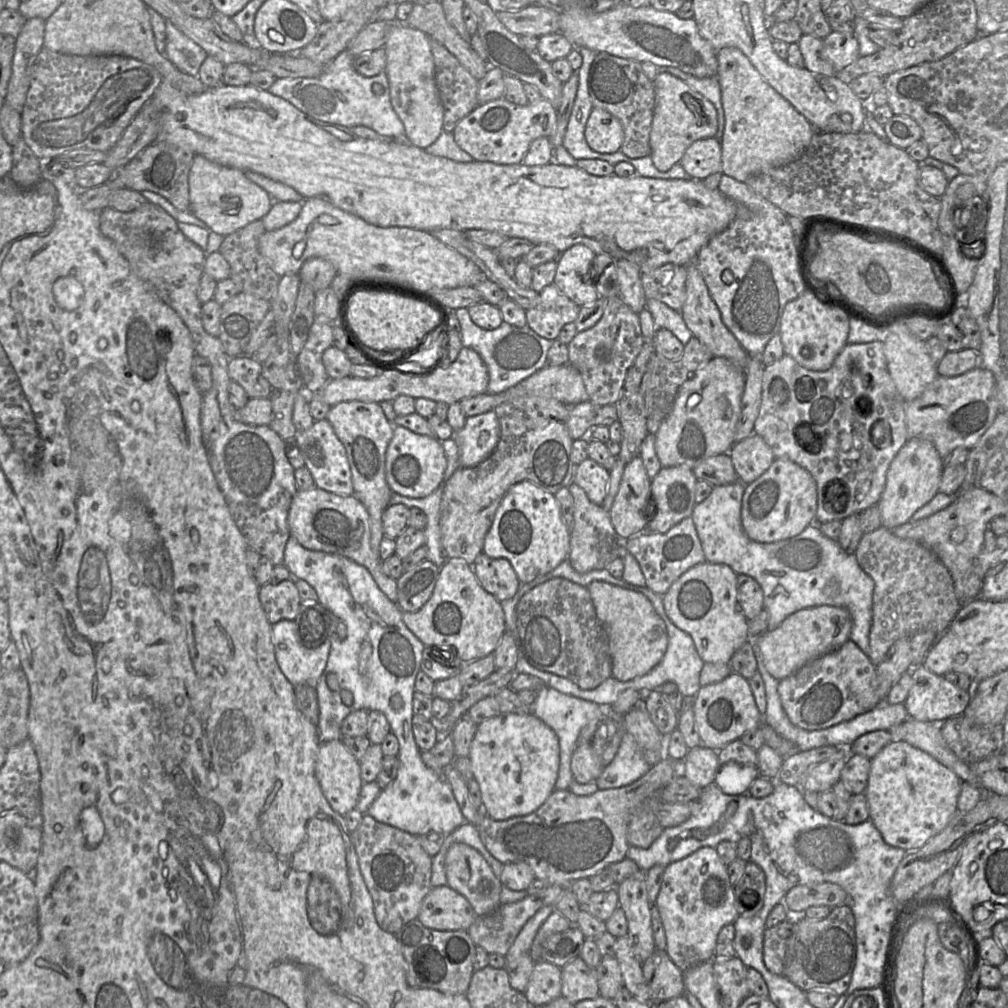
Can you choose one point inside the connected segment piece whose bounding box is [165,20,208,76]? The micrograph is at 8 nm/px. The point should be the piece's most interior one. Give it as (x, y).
(184, 53)

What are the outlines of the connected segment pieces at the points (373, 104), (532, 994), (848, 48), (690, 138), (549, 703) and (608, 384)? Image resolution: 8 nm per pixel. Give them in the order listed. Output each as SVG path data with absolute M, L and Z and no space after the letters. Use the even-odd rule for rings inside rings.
M345 49L324 67L320 76L277 78L268 92L288 101L303 113L320 121L348 128L363 125L377 132L382 138L408 142L404 125L391 105L386 71L373 77L363 76L355 70L354 59L355 57ZM374 84L380 84L383 87L382 94L375 95L372 92Z
M537 961L524 993L530 1005L535 1007L547 1005L561 996L561 988L561 968L546 961Z
M832 31L822 41L820 56L829 62L837 72L841 72L860 57L859 44L854 35Z
M659 73L653 80L655 106L650 132L650 157L661 172L680 163L686 149L695 141L715 137L718 118L715 106L702 94L692 89L681 79L667 73Z
M544 686L538 690L537 699L532 705L532 713L547 724L558 737L560 764L555 789L568 789L569 781L572 778L571 758L581 729L592 719L602 721L606 717L611 716L611 707L600 707L597 703L567 695L554 688Z
M618 296L605 299L600 320L590 329L578 332L568 346L568 363L581 374L586 392L595 406L616 404L624 385L627 370L640 353L642 335L638 314Z

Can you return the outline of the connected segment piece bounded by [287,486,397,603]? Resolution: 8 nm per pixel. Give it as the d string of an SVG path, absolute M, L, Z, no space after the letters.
M316 486L297 490L291 500L287 524L290 535L304 548L344 556L364 566L389 600L397 601L397 582L382 570L382 560L370 546L369 514L355 496L340 496Z

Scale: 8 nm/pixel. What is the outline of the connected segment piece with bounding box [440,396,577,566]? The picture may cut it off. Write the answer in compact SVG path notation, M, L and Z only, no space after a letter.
M522 396L509 399L494 409L500 425L499 441L488 458L474 467L459 467L446 481L440 511L441 544L447 559L460 558L470 566L483 552L484 540L504 495L516 483L528 480L555 494L573 482L575 465L571 460L573 439L567 429L568 406L554 398Z

